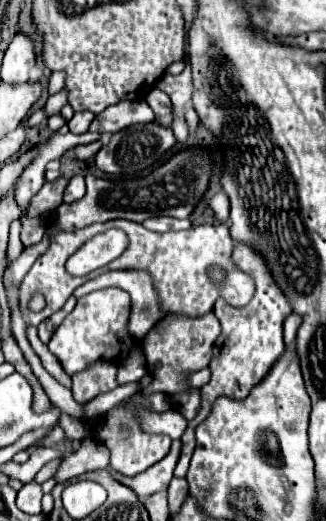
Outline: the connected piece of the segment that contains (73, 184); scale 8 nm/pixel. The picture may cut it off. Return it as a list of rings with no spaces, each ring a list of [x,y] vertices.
[[[76,176],[68,182],[68,188],[64,192],[64,200],[66,202],[74,202],[74,200],[80,200],[82,196],[86,194],[86,184],[84,184],[84,178],[82,176]]]

